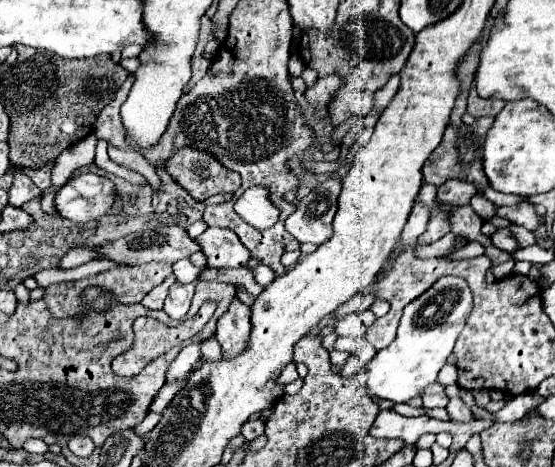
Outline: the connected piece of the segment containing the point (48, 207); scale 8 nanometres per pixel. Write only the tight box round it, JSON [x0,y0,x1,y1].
[42,191,58,215]

